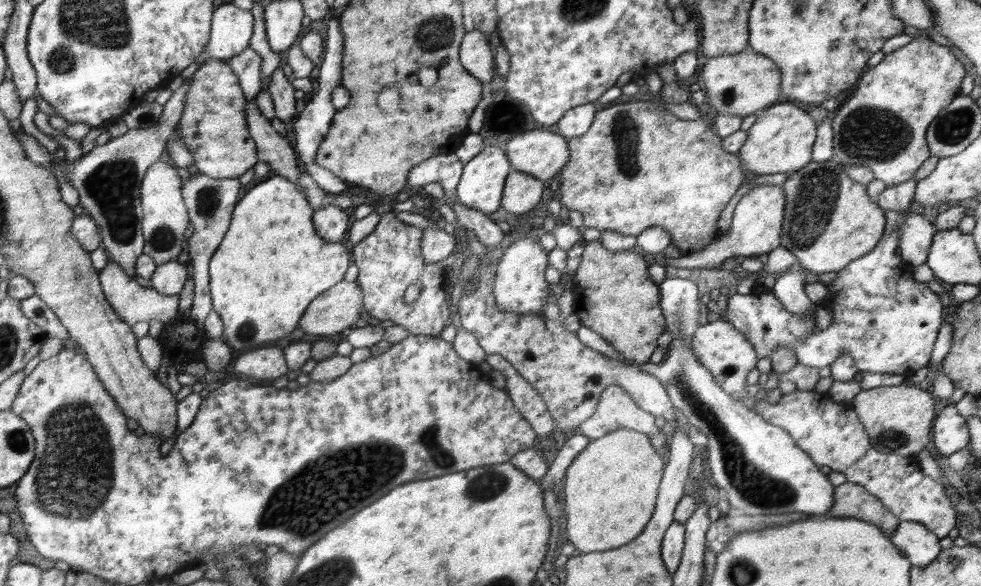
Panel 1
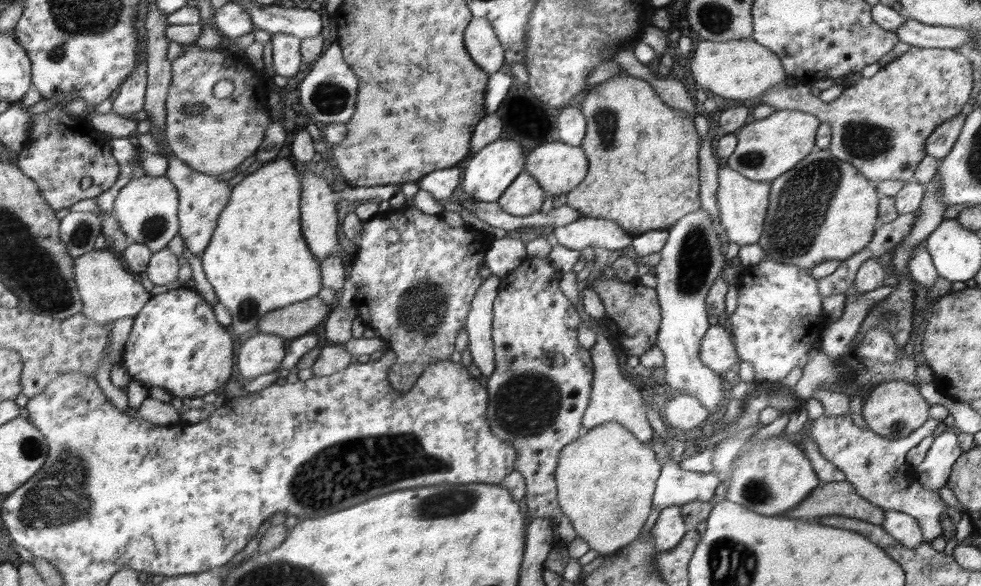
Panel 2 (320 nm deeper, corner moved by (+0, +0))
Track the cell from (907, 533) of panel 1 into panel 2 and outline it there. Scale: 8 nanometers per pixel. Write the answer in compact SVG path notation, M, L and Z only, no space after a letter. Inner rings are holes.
M885 511L881 527L905 547L912 548L924 543L919 522L900 511Z

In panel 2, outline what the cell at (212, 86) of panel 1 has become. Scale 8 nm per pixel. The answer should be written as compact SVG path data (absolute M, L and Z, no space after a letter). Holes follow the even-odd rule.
M198 45L182 46L182 56L171 62L173 74L168 98L165 102L165 139L176 159L186 163L194 171L217 176L223 172L234 171L248 157L254 155L264 139L266 129L270 125L270 114L262 112L267 105L267 93L263 86L265 78L254 68L245 53L231 53L228 48L208 50ZM220 80L231 80L234 91L226 99L218 99L212 94L212 88ZM187 104L203 104L203 111L196 114L186 114L183 106Z

